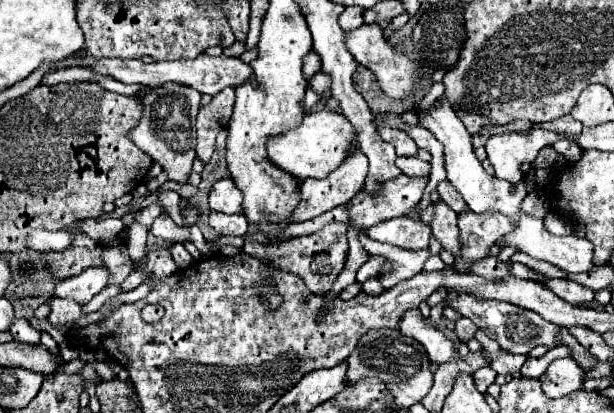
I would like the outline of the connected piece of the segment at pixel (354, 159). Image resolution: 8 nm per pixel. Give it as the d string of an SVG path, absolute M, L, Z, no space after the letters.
M355 144L349 148L349 156L329 174L325 176L323 180L321 178L307 178L303 184L301 184L301 200L297 204L297 208L293 210L293 214L287 218L289 224L293 222L305 222L305 220L311 220L335 206L341 206L341 204L347 204L361 188L363 188L363 182L365 182L365 174L367 174L367 158L363 156L361 148L357 148Z

